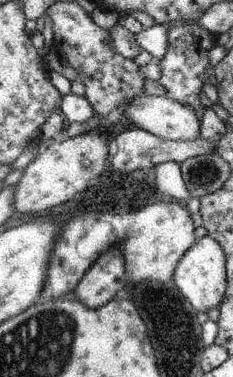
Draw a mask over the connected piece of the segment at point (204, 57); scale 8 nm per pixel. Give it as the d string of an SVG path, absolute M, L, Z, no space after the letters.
M179 21L177 26L171 26L171 30L167 32L167 52L163 56L163 60L159 60L161 68L161 77L158 82L161 83L166 91L165 96L169 100L177 100L185 106L191 106L199 118L199 122L203 119L205 107L200 102L203 97L203 86L211 84L209 77L213 73L214 67L210 63L209 51L215 48L217 36L211 34L205 26L199 26L198 21Z

